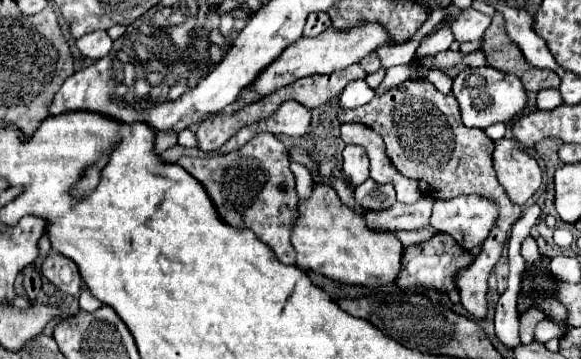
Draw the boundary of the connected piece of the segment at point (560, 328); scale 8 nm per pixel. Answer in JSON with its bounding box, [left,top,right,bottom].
[535,319,565,343]

